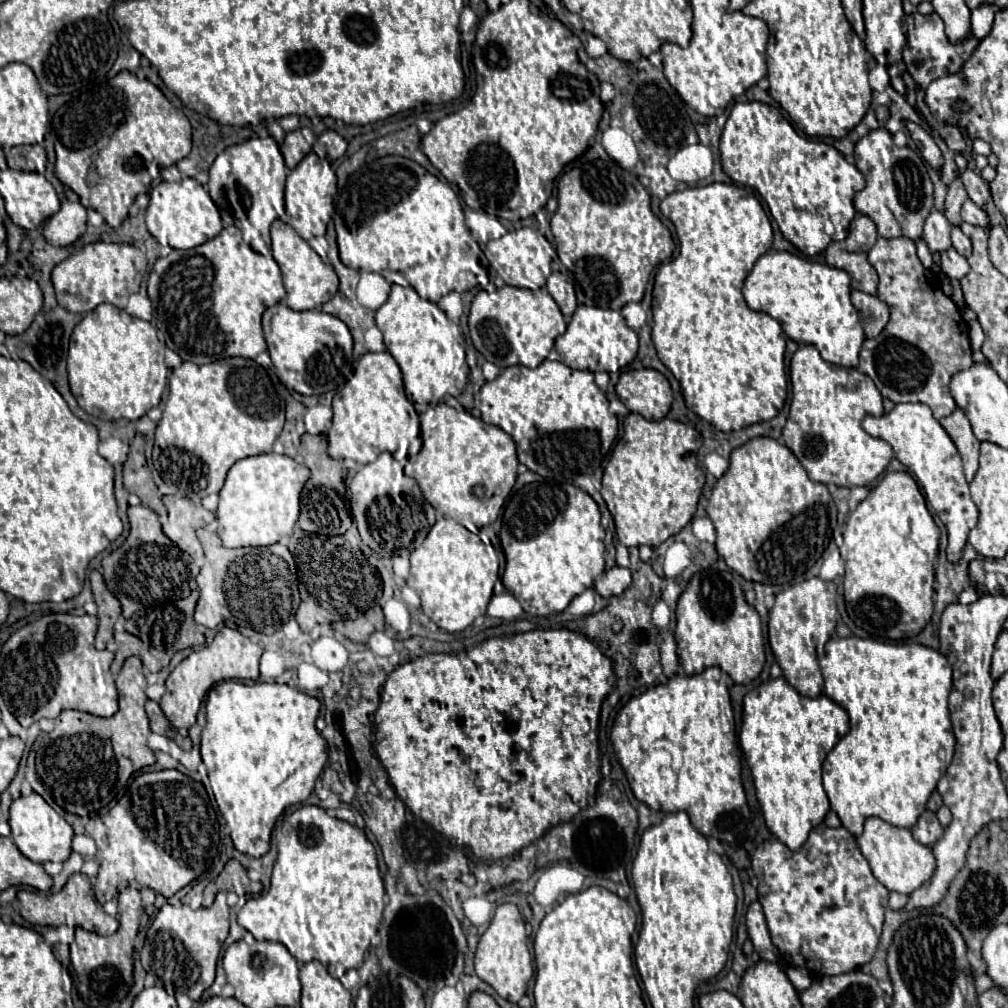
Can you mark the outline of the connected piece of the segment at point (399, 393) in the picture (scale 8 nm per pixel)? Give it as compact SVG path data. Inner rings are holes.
M375 352L375 354L365 354L353 376L347 380L345 388L339 390L333 398L333 426L327 434L329 438L329 456L331 458L351 458L359 464L366 464L356 467L355 472L348 472L346 475L347 496L351 496L351 482L359 470L363 470L367 464L375 462L379 454L389 452L396 459L399 456L401 465L397 460L393 464L395 470L395 481L403 481L403 476L409 480L408 476L415 474L415 462L417 456L423 448L421 440L421 414L417 413L413 404L405 396L405 386L401 378L399 364L389 352Z

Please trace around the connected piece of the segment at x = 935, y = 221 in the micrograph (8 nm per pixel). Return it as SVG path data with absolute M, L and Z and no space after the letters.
M933 210L925 220L925 230L923 230L923 242L929 246L931 254L951 248L949 232L951 232L951 224L943 216L943 212Z

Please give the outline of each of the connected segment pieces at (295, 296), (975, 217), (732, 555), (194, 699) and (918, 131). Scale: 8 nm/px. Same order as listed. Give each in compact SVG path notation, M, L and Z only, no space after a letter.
M275 220L271 226L271 252L279 268L283 268L283 284L287 290L285 304L291 310L313 310L325 302L329 302L339 290L339 278L333 267L325 263L319 254L293 230L293 226Z
M967 200L963 204L963 210L961 210L961 218L973 226L979 226L979 228L985 228L989 230L991 228L991 222L989 222L989 216L983 208L979 208L973 200Z
M753 438L731 452L729 470L713 488L707 516L717 530L715 548L731 570L751 582L787 584L821 558L831 508L827 486L809 480L787 446L773 438Z
M223 628L223 632L219 632L209 646L195 650L191 656L187 656L183 662L179 662L175 666L175 670L169 674L167 692L159 702L163 714L175 728L191 728L195 724L195 716L199 712L199 706L201 706L205 694L209 692L209 688L215 682L257 680L259 678L261 654L263 654L263 650L259 644L253 644L247 636L243 636L241 632L237 632L233 628Z
M905 120L905 128L907 128L909 136L913 138L915 146L919 148L919 152L923 154L923 158L925 158L935 170L939 170L941 164L943 164L943 158L941 158L941 150L939 150L937 144L933 142L933 138L931 138L919 124L915 124L915 122L911 122L911 120Z

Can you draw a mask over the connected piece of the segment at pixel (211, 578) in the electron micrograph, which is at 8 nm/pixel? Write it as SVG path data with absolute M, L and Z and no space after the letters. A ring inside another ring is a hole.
M205 528L197 530L197 538L205 550L205 564L197 576L197 584L201 590L201 598L195 608L195 622L205 628L217 628L219 624L235 624L243 628L253 628L263 634L275 634L287 620L291 620L299 606L299 590L297 590L297 570L295 560L285 544L273 544L265 548L235 548L229 550L221 544L215 532Z

